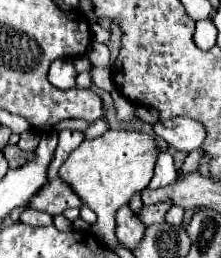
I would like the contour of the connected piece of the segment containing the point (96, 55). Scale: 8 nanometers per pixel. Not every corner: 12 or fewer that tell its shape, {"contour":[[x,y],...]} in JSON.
{"contour":[[92,43],[92,65],[110,67],[110,51],[104,43]]}

